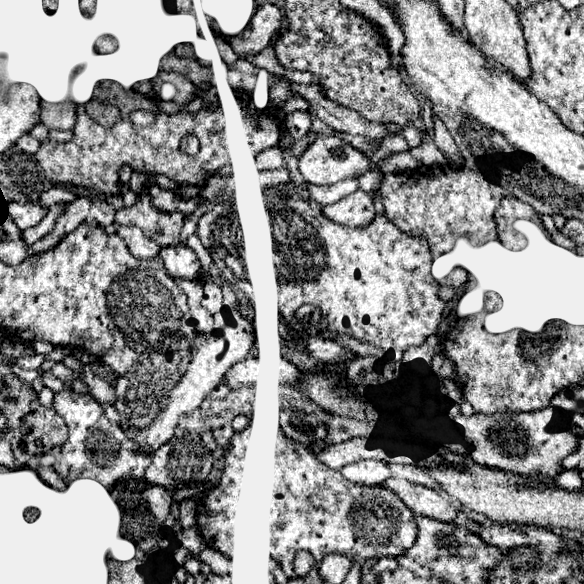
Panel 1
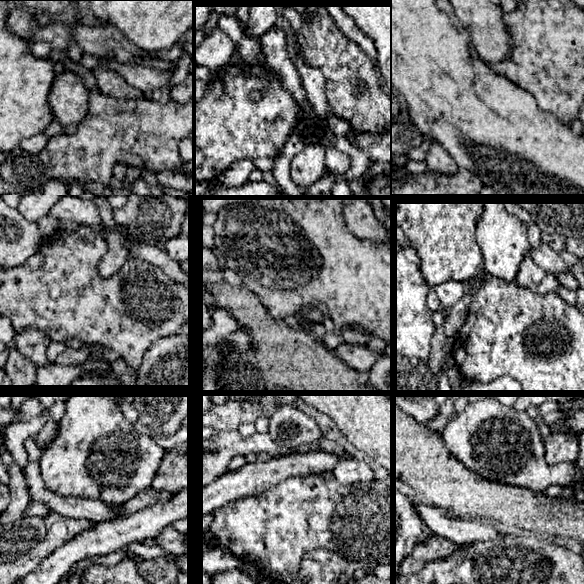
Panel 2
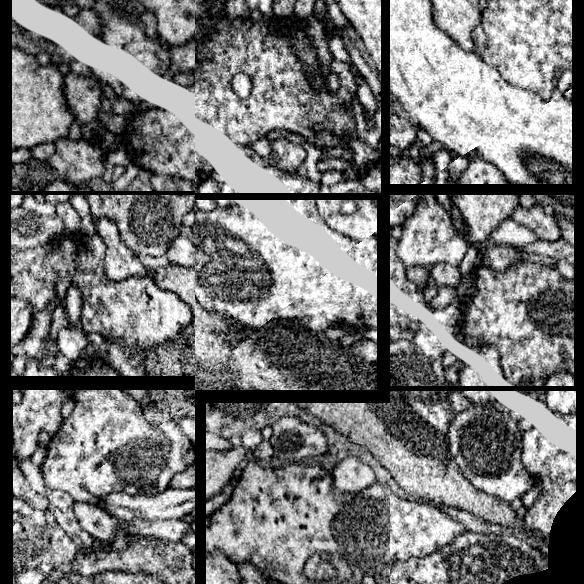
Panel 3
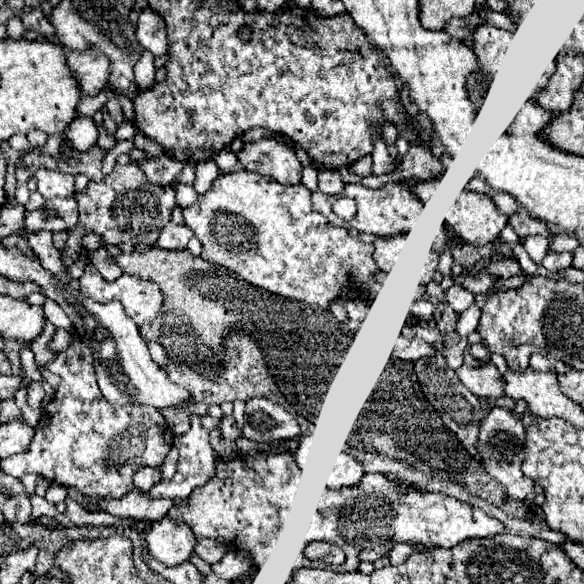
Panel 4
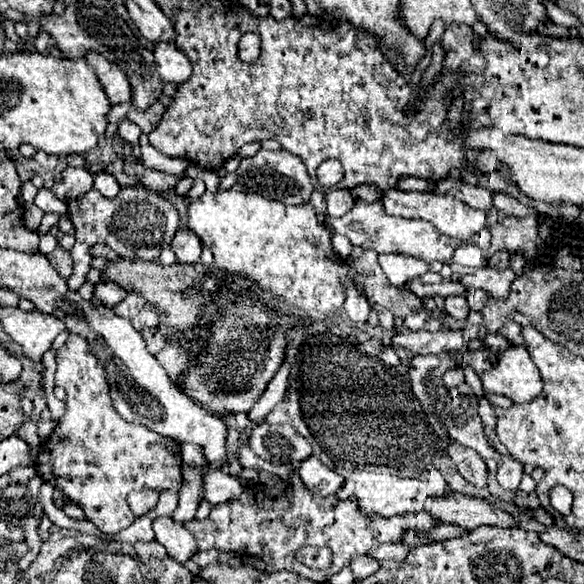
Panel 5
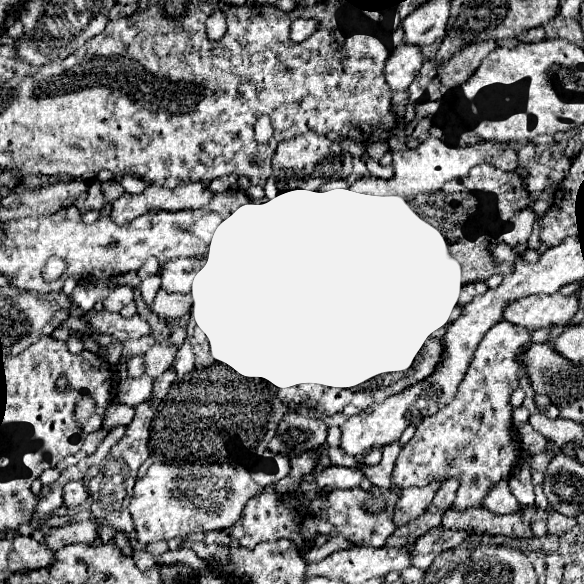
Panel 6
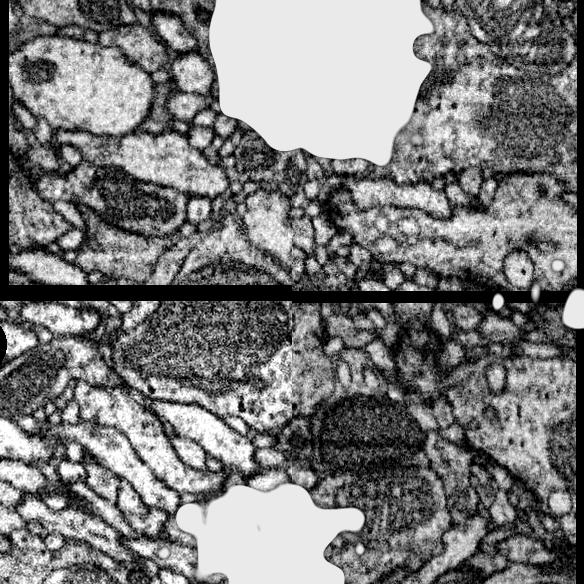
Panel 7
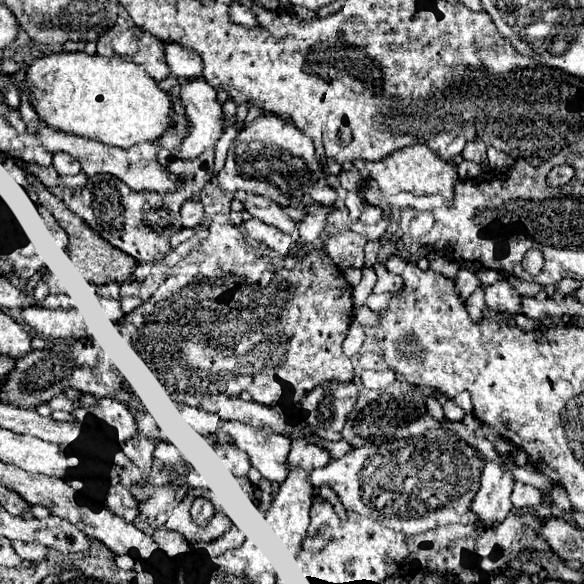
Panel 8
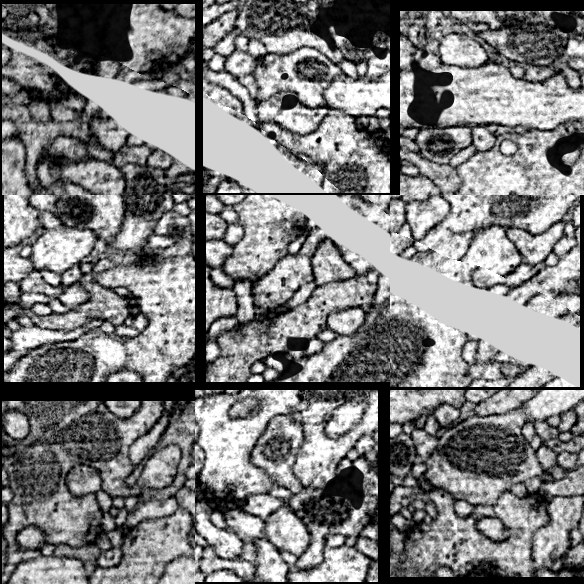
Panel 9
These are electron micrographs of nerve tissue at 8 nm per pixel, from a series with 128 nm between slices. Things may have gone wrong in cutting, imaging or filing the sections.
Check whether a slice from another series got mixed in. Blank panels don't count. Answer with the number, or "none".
9

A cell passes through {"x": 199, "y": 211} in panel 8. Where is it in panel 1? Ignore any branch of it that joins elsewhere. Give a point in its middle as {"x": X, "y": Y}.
{"x": 180, "y": 261}

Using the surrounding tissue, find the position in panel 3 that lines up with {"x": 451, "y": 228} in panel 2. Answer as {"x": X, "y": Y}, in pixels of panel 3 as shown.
{"x": 446, "y": 202}

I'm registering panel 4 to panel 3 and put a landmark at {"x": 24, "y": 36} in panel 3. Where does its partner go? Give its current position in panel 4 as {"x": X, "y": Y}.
{"x": 14, "y": 19}

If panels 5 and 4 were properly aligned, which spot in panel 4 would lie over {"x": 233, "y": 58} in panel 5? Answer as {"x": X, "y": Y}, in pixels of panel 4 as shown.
{"x": 222, "y": 42}

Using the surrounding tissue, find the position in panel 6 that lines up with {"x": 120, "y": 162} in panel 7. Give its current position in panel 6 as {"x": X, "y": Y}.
{"x": 471, "y": 169}

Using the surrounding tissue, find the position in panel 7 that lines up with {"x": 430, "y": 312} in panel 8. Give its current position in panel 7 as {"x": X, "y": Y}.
{"x": 411, "y": 337}

